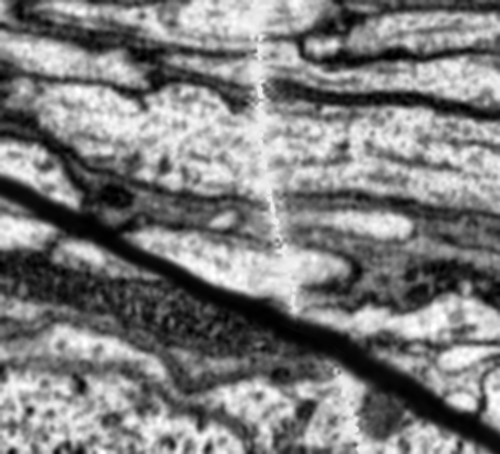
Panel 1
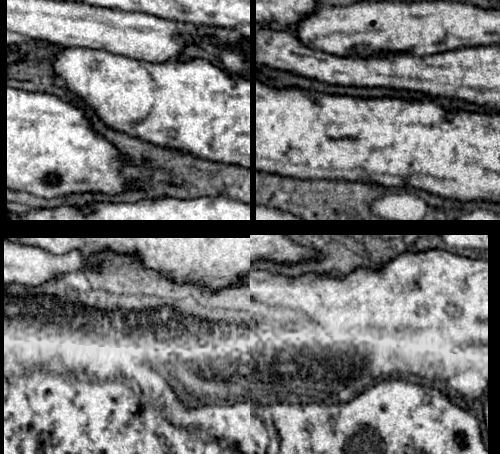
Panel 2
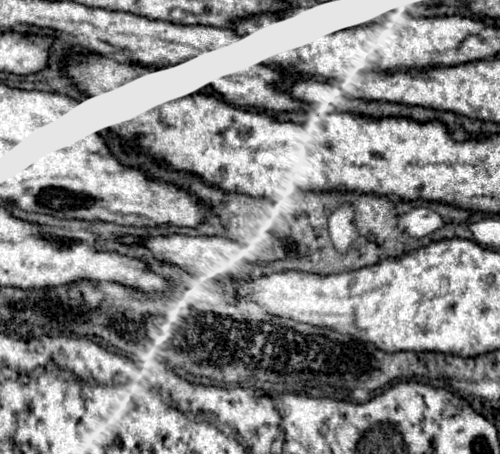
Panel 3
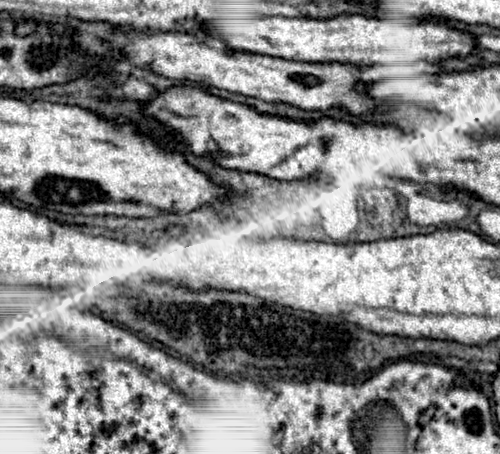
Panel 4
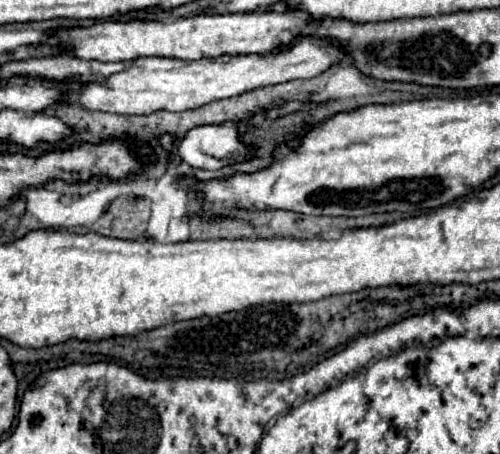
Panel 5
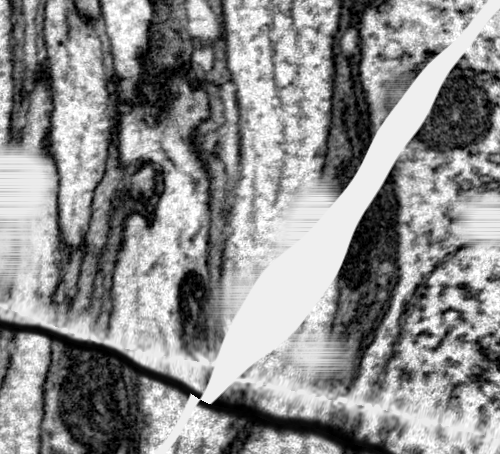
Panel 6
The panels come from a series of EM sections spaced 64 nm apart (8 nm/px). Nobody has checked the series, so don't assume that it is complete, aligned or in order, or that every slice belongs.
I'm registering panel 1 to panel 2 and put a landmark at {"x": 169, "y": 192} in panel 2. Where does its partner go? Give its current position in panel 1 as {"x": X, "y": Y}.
{"x": 161, "y": 228}

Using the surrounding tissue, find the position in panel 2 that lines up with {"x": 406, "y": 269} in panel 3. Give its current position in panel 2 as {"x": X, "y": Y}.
{"x": 378, "y": 270}

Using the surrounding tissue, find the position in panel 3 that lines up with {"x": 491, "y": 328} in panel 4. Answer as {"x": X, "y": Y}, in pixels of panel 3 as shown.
{"x": 493, "y": 340}

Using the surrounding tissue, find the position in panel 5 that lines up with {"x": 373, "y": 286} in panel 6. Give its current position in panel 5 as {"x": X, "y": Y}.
{"x": 290, "y": 345}

